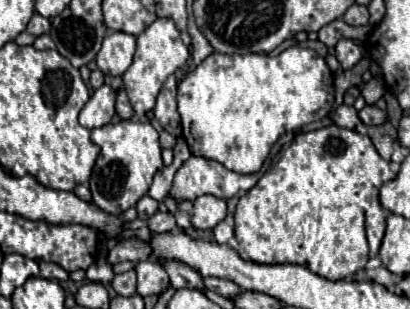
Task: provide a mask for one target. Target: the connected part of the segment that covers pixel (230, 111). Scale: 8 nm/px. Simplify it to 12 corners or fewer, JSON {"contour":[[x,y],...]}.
{"contour":[[316,50],[210,54],[178,84],[194,156],[256,174],[322,120]]}

